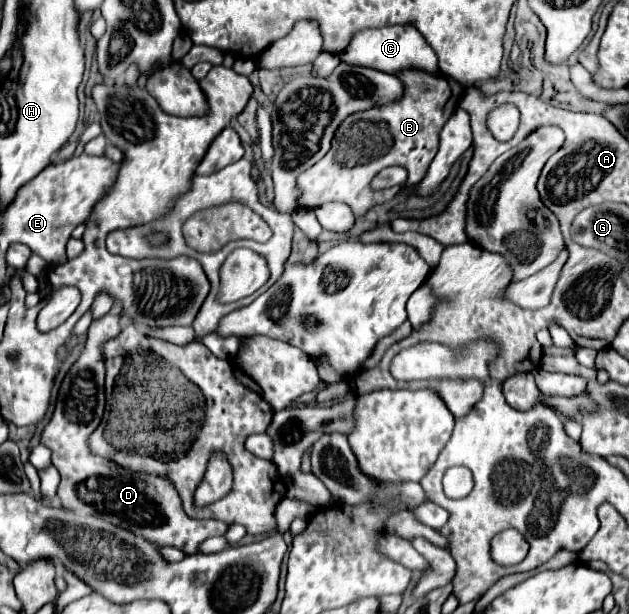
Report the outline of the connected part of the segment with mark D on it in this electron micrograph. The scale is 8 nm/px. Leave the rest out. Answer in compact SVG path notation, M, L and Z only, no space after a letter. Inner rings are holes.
M109 312L103 318L93 320L89 328L91 330L85 340L85 348L81 350L79 360L71 366L71 370L63 378L53 416L41 432L41 444L53 452L51 462L61 474L57 496L61 498L61 504L67 510L99 516L115 526L123 526L125 530L141 534L143 538L159 546L175 546L183 552L197 552L197 546L205 538L223 536L227 524L219 520L189 518L183 512L179 494L175 494L171 482L159 476L131 474L129 470L123 470L115 462L99 458L87 450L85 440L99 426L105 410L105 392L103 392L105 366L99 350L99 342L119 334L119 316ZM91 478L101 478L101 484L95 480L91 482Z

